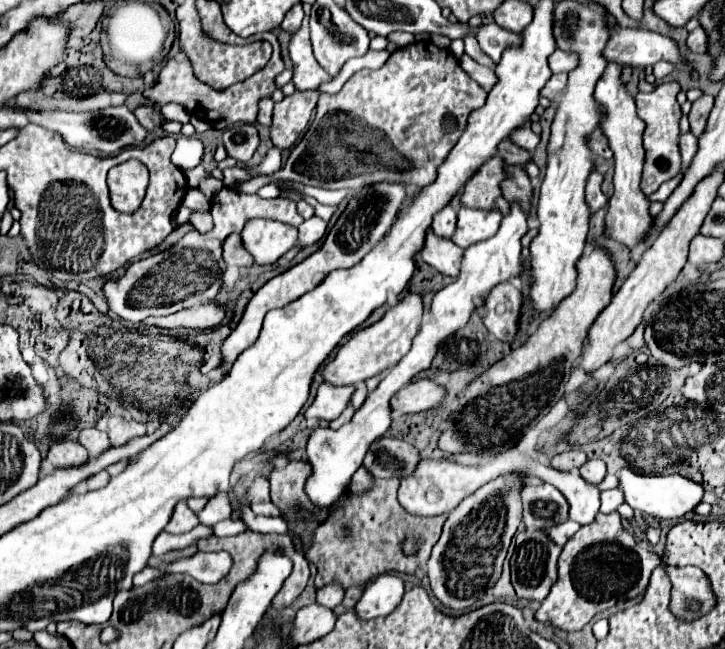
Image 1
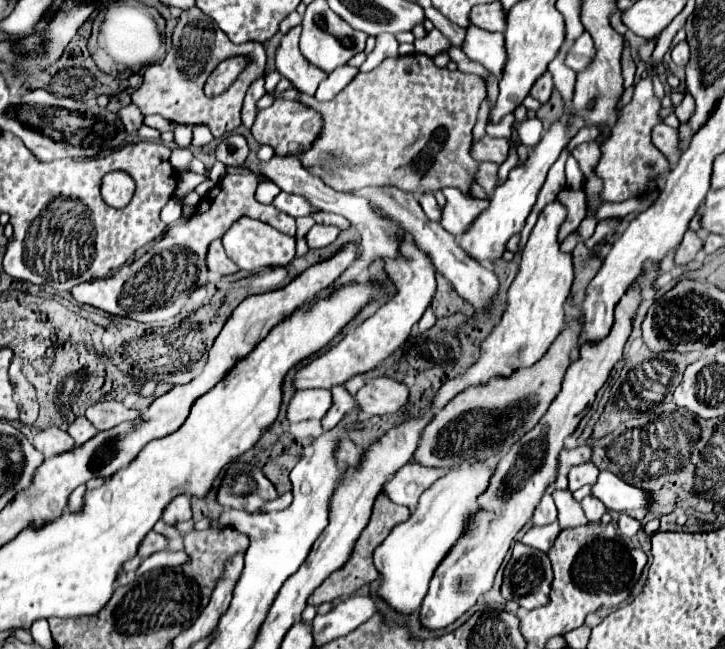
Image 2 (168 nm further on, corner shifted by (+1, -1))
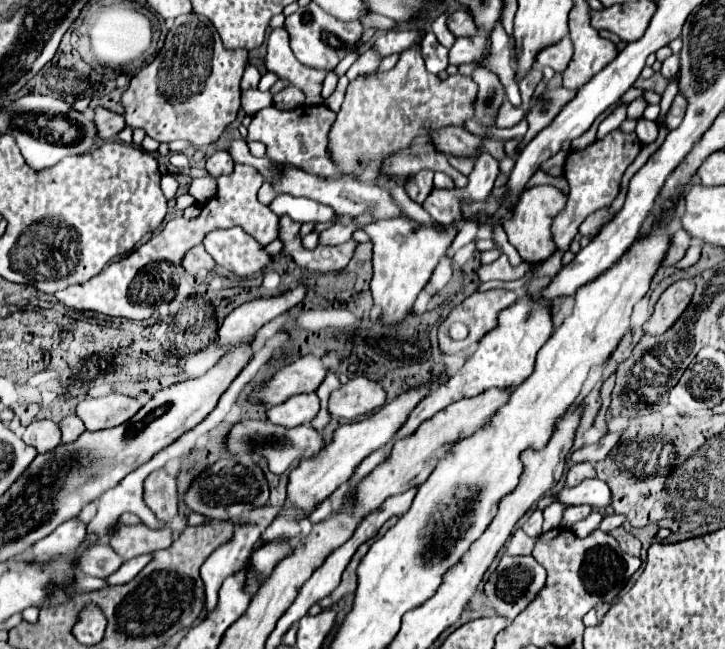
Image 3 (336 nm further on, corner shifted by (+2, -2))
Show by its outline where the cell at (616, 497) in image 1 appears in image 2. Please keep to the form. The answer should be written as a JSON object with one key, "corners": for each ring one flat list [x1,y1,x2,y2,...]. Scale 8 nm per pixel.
{"corners":[[585,496,585,498,581,500,581,508,583,508,583,512,585,512,585,516,587,516,589,522,599,520,599,518,607,512,607,510,603,508,603,504,599,504,599,500,595,500,593,496]]}

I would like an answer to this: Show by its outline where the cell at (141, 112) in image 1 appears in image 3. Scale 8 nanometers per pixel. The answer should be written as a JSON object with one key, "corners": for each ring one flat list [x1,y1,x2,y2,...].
{"corners":[[102,107,94,111,94,123,96,123,96,127,98,127,100,139,106,139,106,141,112,139,112,137,116,137,116,135,126,127,124,115,112,113,112,111,102,109]]}

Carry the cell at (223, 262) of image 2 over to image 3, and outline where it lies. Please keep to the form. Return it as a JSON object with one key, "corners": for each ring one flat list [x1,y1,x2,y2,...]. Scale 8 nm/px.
{"corners":[[198,245,198,247,190,249,190,251,186,253,182,265,184,265,184,269,186,269,190,275,194,275,194,277,198,277,198,275,204,277,204,275,208,275,208,273,216,267,216,265,214,265,214,259,206,253,204,245]]}

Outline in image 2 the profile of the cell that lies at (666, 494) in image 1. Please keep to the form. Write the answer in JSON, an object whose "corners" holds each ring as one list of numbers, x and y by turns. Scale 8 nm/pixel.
{"corners":[[601,472,591,494,605,504,607,512,637,512,649,504,647,492,623,482,613,472]]}

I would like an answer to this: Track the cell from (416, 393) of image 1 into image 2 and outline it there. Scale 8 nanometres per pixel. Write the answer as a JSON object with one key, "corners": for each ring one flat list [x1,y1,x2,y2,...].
{"corners":[[377,376,371,378,361,390,357,390,353,398,363,414,377,416,397,412,401,406,407,404,407,396,409,390,405,384,395,382,387,376]]}

